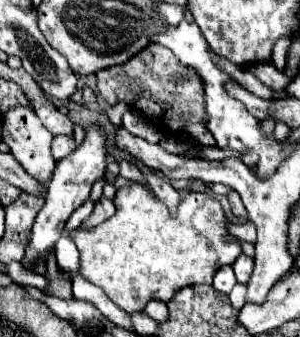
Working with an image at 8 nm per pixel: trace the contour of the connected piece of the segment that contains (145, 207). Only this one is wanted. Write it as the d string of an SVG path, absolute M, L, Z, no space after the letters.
M135 183L117 189L113 203L117 211L111 219L87 231L73 229L69 237L79 249L79 275L85 277L89 283L101 287L103 293L129 315L143 311L151 299L169 303L181 287L199 283L209 285L217 269L221 269L223 265L231 265L241 255L241 247L237 241L225 241L227 219L223 215L221 203L205 197L203 193L187 193L179 205L177 217L171 217L167 207L159 199L153 199L145 187Z

